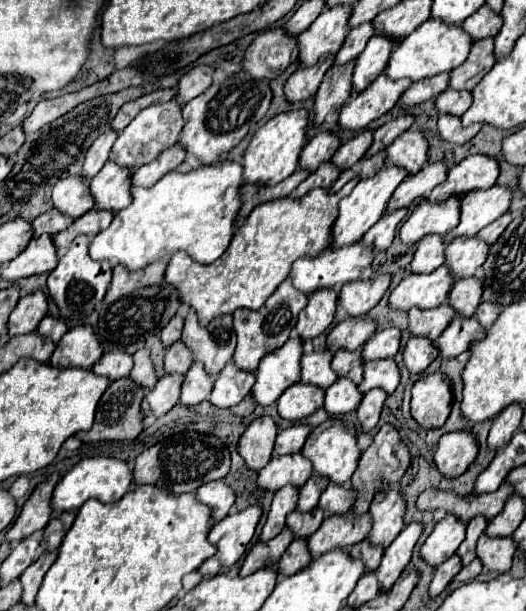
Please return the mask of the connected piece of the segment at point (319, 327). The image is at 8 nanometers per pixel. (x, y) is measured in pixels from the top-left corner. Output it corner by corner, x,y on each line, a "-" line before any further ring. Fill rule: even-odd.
318,290
308,298
308,306
300,312
296,332
302,342
320,336
334,320
338,294
334,290

